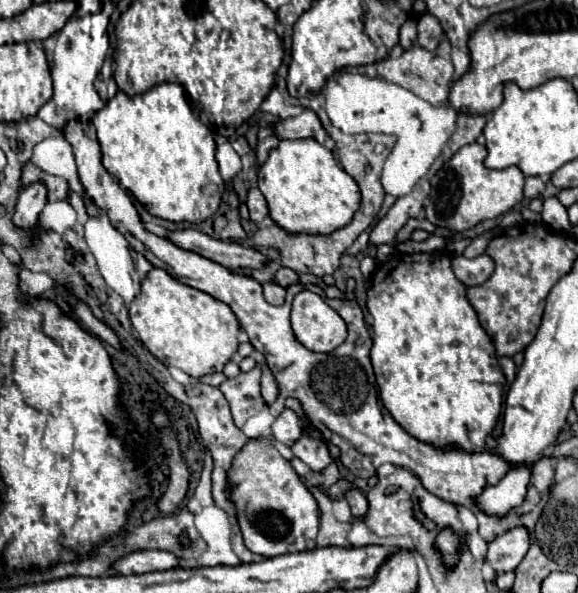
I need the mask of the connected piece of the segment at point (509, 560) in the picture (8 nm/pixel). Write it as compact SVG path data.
M513 527L489 543L487 561L493 565L493 569L497 573L511 571L521 563L529 545L531 545L531 537L529 537L527 529Z

